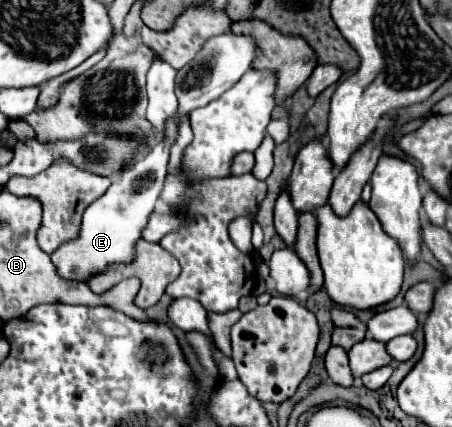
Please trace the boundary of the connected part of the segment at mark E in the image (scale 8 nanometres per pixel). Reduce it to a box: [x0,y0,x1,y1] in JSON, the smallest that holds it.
[52,142,170,282]

